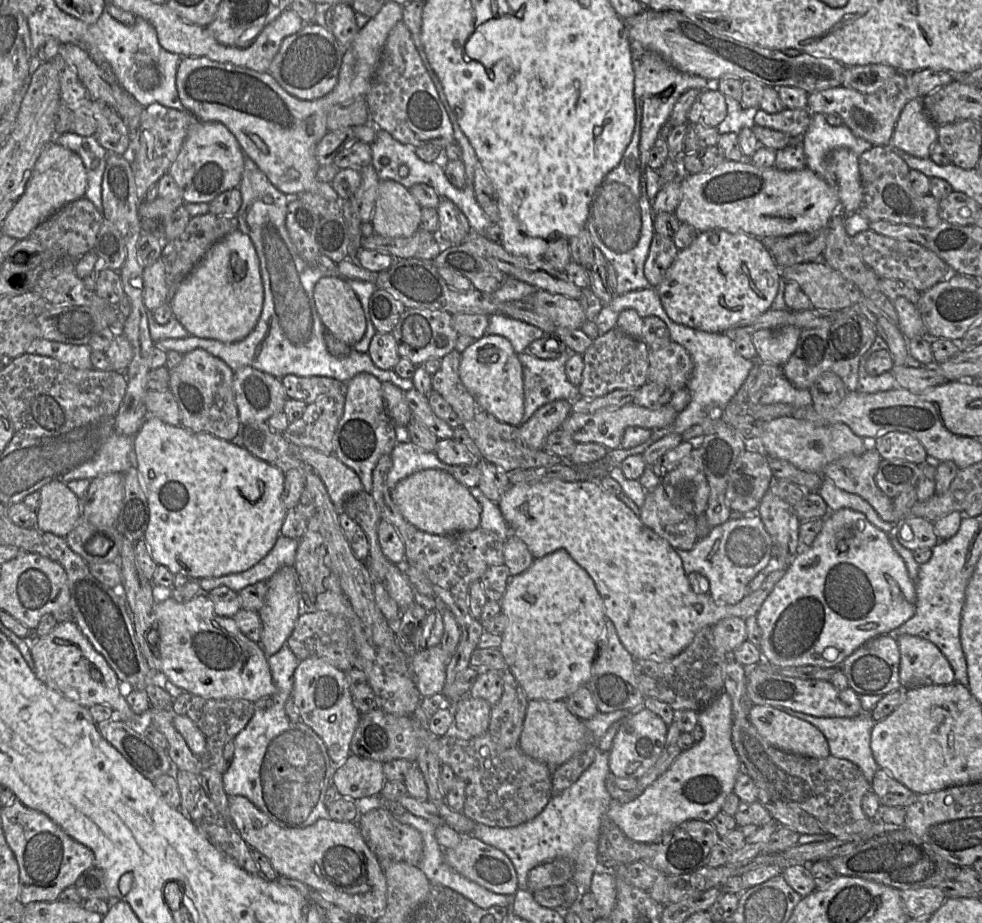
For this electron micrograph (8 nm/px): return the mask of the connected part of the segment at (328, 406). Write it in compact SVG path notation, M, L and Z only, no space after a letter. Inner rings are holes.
M344 389L329 391L307 404L300 419L288 425L283 433L291 443L333 454L333 437L345 405Z

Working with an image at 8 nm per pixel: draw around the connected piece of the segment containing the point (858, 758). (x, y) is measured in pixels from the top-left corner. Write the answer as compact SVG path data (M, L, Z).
M777 707L787 714L805 720L816 726L826 737L830 754L855 763L863 772L866 780L871 783L879 766L871 750L871 733L875 720L870 713L862 713L855 717L815 717L786 707Z

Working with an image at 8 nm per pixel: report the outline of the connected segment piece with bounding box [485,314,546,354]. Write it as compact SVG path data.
M492 314L489 316L489 325L485 334L500 335L507 338L514 351L519 354L527 351L528 346L534 340L542 338L546 333L524 321L502 314Z

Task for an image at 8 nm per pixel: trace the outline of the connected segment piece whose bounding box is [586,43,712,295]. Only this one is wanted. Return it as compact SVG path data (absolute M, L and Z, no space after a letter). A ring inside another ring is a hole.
M632 43L634 70L635 127L620 163L596 187L588 208L586 229L594 246L598 247L616 272L615 295L649 286L644 274L653 235L652 200L647 195L646 168L652 147L668 123L675 103L690 89L704 90L712 83L701 76L675 68L660 55Z

